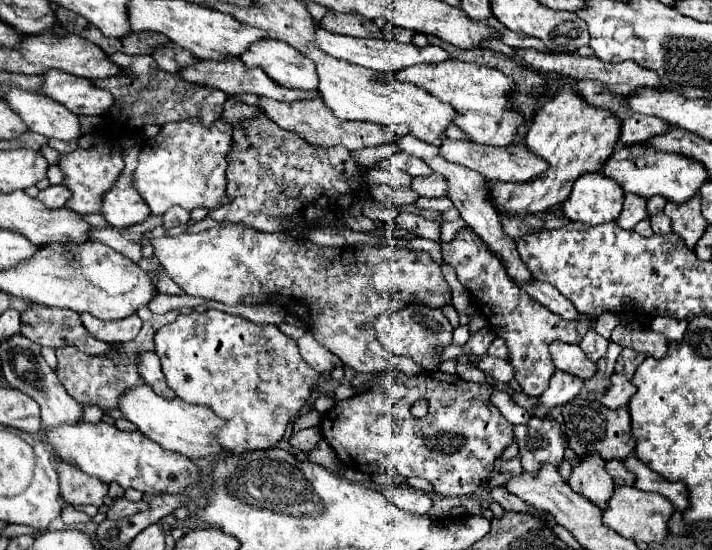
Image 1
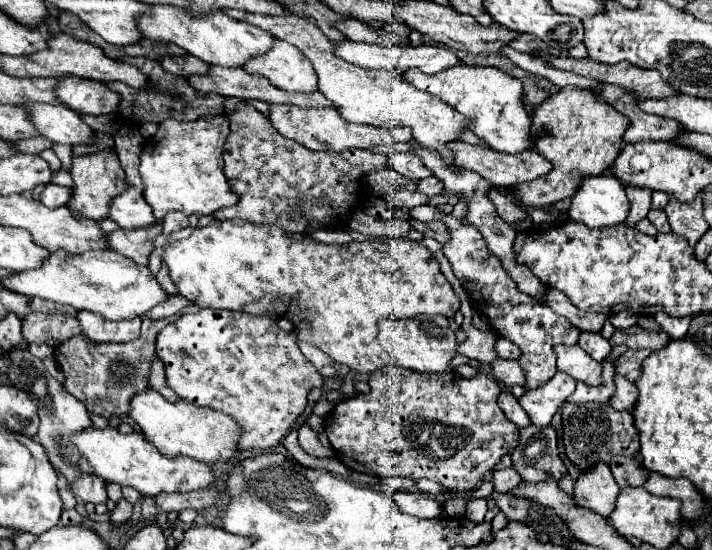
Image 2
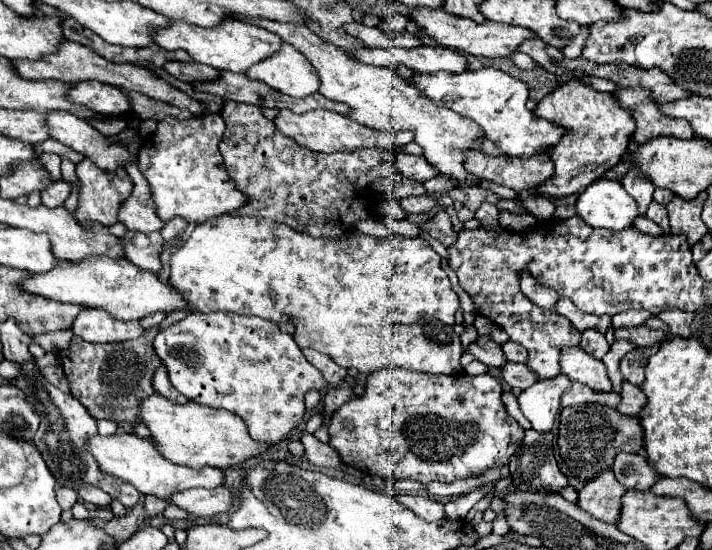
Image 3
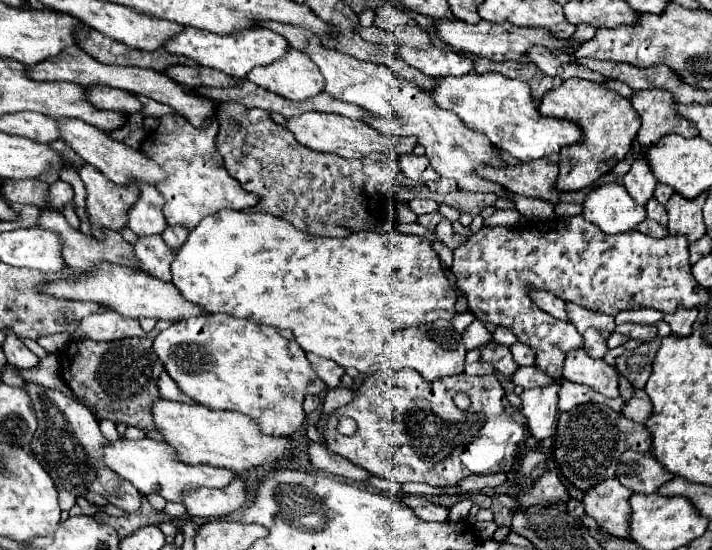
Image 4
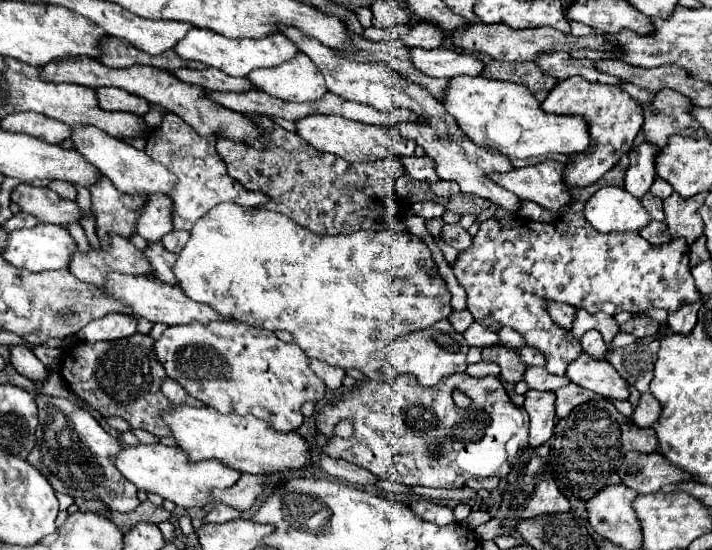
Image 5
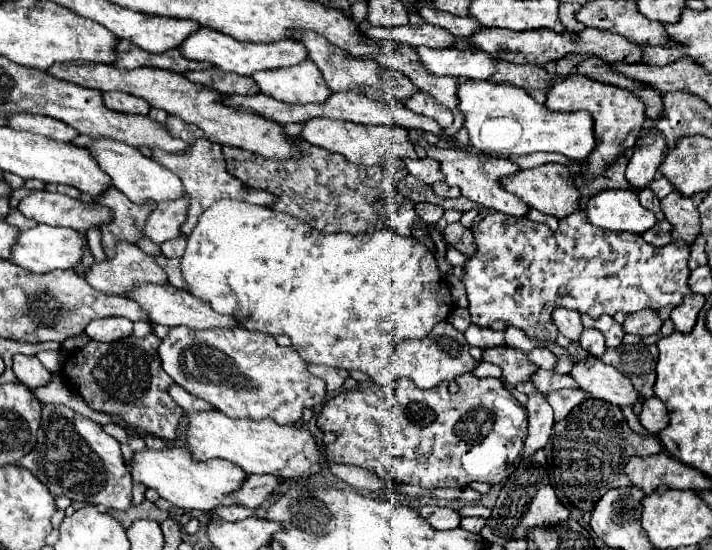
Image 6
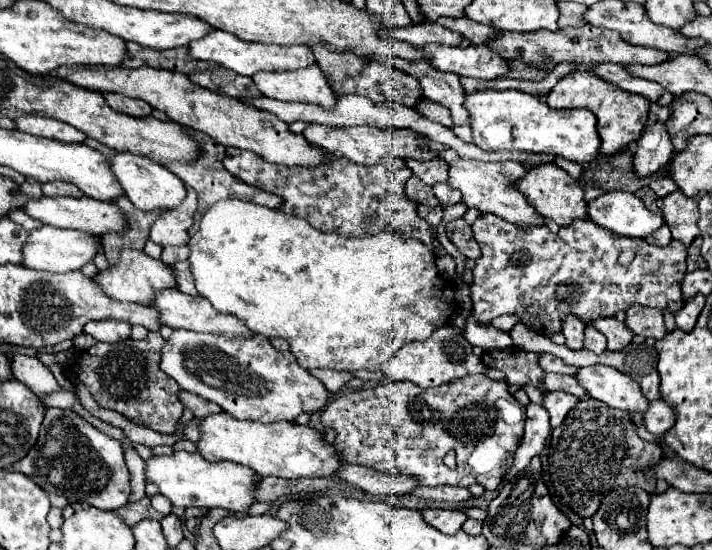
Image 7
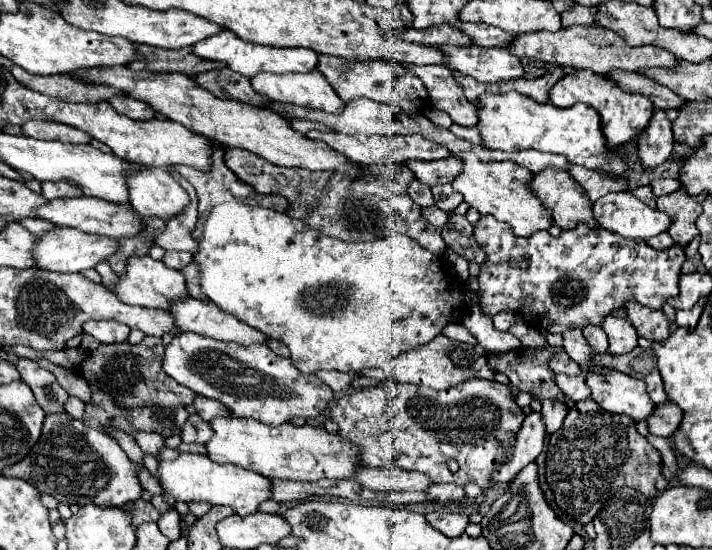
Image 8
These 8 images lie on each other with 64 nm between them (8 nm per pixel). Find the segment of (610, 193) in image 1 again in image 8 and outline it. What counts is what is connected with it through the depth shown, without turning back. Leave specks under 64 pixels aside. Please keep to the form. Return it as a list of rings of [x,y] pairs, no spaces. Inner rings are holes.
[[[612,192],[592,204],[594,220],[624,238],[648,240],[670,226],[670,218],[640,202],[632,192]]]

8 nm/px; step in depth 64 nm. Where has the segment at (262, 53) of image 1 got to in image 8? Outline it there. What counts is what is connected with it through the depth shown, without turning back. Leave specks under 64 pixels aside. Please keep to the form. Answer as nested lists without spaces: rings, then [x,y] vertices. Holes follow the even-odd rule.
[[[318,68],[304,74],[260,72],[256,78],[252,78],[252,88],[258,94],[268,96],[272,102],[318,108],[330,114],[340,112],[344,106],[344,102],[336,96]]]

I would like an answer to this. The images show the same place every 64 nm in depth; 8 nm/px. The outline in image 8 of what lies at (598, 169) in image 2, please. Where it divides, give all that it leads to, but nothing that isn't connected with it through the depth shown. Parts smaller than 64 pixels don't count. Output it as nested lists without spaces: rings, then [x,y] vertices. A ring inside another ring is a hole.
[[[572,70],[562,80],[558,80],[554,84],[554,88],[550,90],[550,104],[558,106],[558,108],[568,108],[568,106],[574,106],[578,102],[588,104],[590,108],[594,108],[600,114],[602,132],[606,136],[608,150],[616,150],[618,146],[636,138],[646,128],[648,120],[652,118],[652,110],[654,110],[652,102],[646,96],[624,92],[618,88],[616,82],[608,80],[602,74],[594,74],[588,70]]]

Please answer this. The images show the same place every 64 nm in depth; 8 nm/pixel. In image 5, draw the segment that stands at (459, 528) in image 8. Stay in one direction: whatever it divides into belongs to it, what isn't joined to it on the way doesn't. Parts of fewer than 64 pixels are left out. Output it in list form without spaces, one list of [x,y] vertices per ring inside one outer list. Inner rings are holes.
[[[414,500],[414,502],[410,502],[410,508],[412,508],[412,512],[418,514],[422,520],[434,522],[434,524],[438,524],[438,526],[446,526],[446,524],[452,524],[452,522],[454,522],[452,508],[442,506],[442,504],[434,504],[434,502],[430,502],[430,500]]]

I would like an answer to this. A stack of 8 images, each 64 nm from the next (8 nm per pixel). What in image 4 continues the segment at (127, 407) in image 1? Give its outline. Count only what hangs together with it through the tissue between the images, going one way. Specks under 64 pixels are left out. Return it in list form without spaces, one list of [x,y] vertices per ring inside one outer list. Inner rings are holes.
[[[158,398],[152,404],[152,418],[156,430],[174,448],[180,462],[190,466],[214,466],[228,468],[232,472],[244,472],[254,466],[290,458],[294,444],[288,438],[272,438],[258,432],[252,418],[230,412],[230,410],[210,410],[200,404],[182,404]]]

